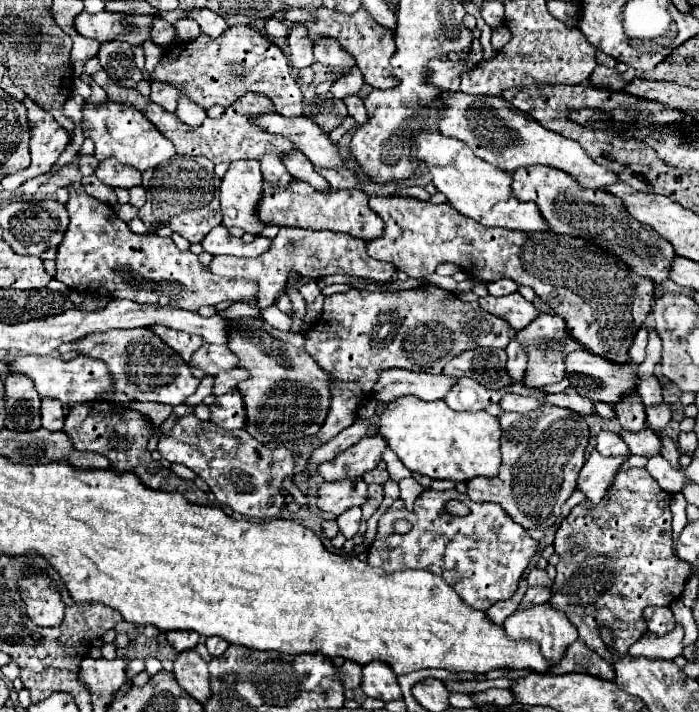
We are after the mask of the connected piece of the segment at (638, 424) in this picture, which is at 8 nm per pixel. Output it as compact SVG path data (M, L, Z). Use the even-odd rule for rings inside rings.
M637 393L625 397L621 403L615 405L617 421L621 423L623 429L627 431L641 431L645 429L645 409Z

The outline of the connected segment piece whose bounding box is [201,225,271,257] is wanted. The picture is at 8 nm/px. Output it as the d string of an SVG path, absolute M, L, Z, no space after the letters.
M219 225L201 241L203 249L211 255L235 255L235 257L259 257L261 253L271 249L269 237L257 237L251 243L243 243L241 239L235 239L229 235L227 227Z

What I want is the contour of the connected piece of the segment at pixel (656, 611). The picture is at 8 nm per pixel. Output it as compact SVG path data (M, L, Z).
M647 607L643 615L649 625L649 631L655 635L667 635L675 627L675 617L669 607Z

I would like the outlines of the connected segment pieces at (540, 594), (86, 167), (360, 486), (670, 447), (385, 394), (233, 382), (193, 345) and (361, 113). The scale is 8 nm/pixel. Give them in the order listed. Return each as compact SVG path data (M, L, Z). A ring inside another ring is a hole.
M529 587L527 593L523 595L517 611L523 611L527 607L535 607L539 603L547 603L549 601L549 587Z
M79 155L79 169L83 175L91 175L97 169L97 159L93 155Z
M343 479L325 483L317 493L317 507L335 515L351 507L361 507L367 501L367 483L363 479Z
M661 435L661 439L663 439L663 453L661 453L661 455L663 455L675 469L683 469L681 463L679 463L679 455L681 455L681 453L679 453L677 445L675 445L667 435Z
M387 369L379 375L373 397L379 401L391 401L399 395L415 395L419 399L443 399L455 383L455 377L441 373L433 375L425 371L413 373L409 369Z
M241 367L217 373L215 385L213 385L213 395L225 395L227 391L235 391L243 379L247 379L247 369L241 369Z
M155 325L155 327L151 327L151 331L155 331L155 335L159 335L163 339L163 343L173 347L185 361L189 361L191 355L203 345L203 339L199 339L195 335L187 335L183 331L171 331L169 327L163 327L163 325Z
M353 95L353 97L347 97L347 99L343 99L343 101L345 101L347 109L349 109L349 115L353 115L353 117L355 117L355 121L357 121L359 125L367 123L369 115L367 115L367 109L365 109L365 105L363 105L363 99L361 99L361 97Z

